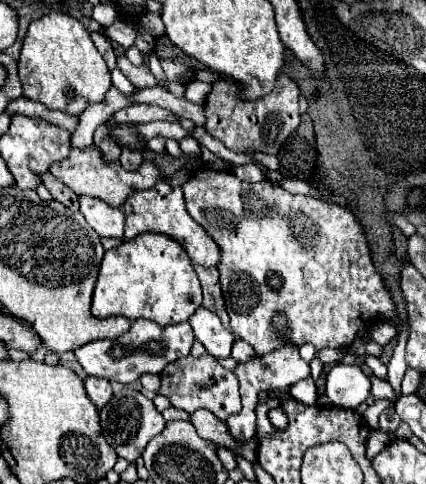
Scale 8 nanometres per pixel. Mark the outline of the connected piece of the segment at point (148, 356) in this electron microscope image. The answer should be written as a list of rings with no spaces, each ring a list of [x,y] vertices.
[[[136,320],[132,322],[130,330],[124,336],[118,336],[116,340],[96,340],[76,348],[76,358],[90,376],[128,384],[138,380],[144,372],[160,374],[166,364],[182,356],[188,356],[192,342],[194,342],[194,336],[188,322],[158,326],[158,324],[152,324],[150,320]]]

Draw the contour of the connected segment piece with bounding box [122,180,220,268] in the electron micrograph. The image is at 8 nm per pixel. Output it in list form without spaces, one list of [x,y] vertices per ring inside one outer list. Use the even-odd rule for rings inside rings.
[[[166,180],[156,182],[156,186],[150,188],[150,190],[134,192],[124,202],[122,210],[124,210],[124,216],[126,216],[126,234],[124,234],[126,240],[130,240],[130,238],[134,238],[142,232],[158,232],[158,234],[166,234],[166,236],[178,240],[184,246],[184,250],[188,252],[192,264],[198,264],[198,266],[204,266],[204,268],[214,268],[220,262],[218,244],[186,212],[182,190],[172,190]]]

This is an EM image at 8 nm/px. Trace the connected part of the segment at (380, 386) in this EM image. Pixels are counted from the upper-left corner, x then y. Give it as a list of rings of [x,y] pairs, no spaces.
[[[374,375],[370,376],[370,380],[371,394],[376,400],[389,399],[392,402],[396,402],[396,392],[394,392],[394,388],[386,380],[380,380],[380,378],[376,378]]]

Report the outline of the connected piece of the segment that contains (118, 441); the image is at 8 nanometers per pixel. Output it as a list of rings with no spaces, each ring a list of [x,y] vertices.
[[[124,388],[116,392],[112,400],[100,410],[100,426],[102,426],[102,436],[116,450],[116,454],[120,458],[126,458],[128,462],[134,462],[142,456],[148,440],[152,440],[156,434],[164,430],[164,418],[154,408],[152,400],[148,400],[144,394],[136,390]]]

